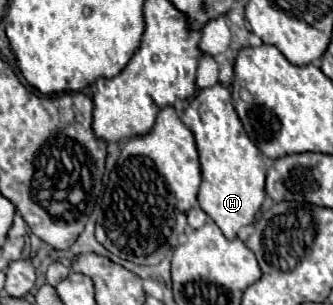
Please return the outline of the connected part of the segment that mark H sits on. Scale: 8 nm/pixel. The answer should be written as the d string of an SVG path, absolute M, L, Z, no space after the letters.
M223 84L199 90L191 104L185 108L181 120L193 132L199 150L203 174L199 206L207 212L209 218L215 220L215 224L219 224L227 238L235 238L243 226L255 220L263 198L266 198L265 158L243 130L243 124L231 104L231 90Z

